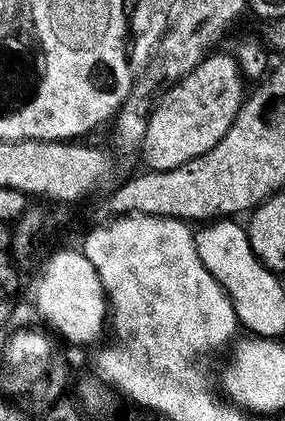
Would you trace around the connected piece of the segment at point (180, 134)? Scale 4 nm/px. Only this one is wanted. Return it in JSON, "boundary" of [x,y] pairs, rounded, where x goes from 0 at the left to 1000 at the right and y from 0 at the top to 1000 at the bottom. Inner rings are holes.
{"boundary":[[[733,126],[674,173],[607,202],[530,264],[512,335],[491,359],[523,401],[547,404],[565,392],[593,399],[656,382],[684,363],[723,363],[793,318],[856,235],[856,216],[839,207],[849,183],[832,140],[800,128]]]}

